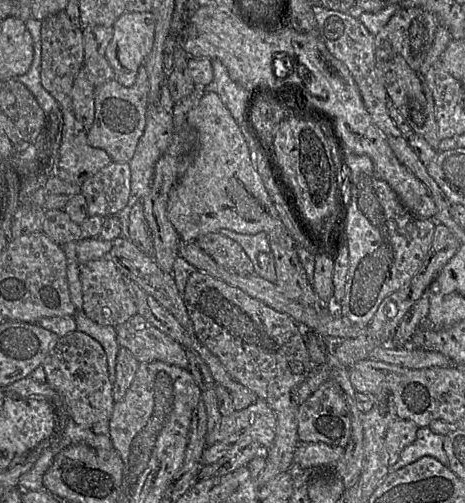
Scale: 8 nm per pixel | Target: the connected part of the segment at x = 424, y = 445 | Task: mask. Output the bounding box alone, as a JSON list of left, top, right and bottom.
[390,427,448,471]

